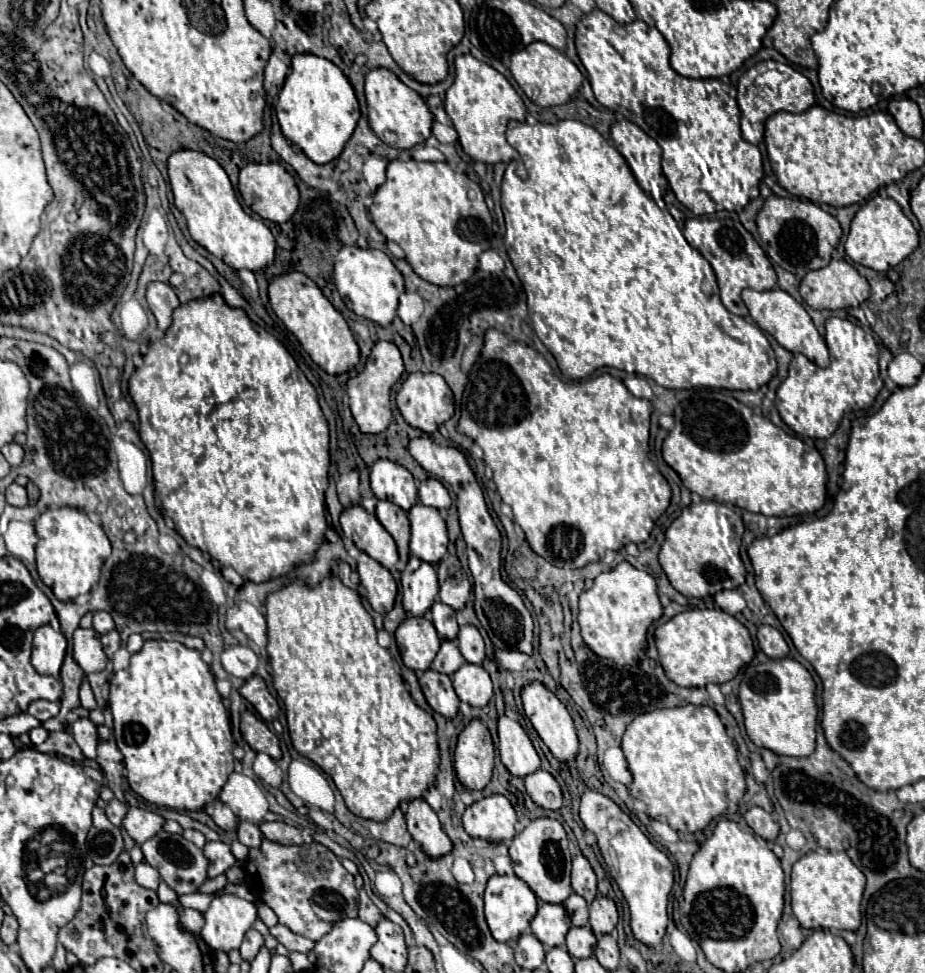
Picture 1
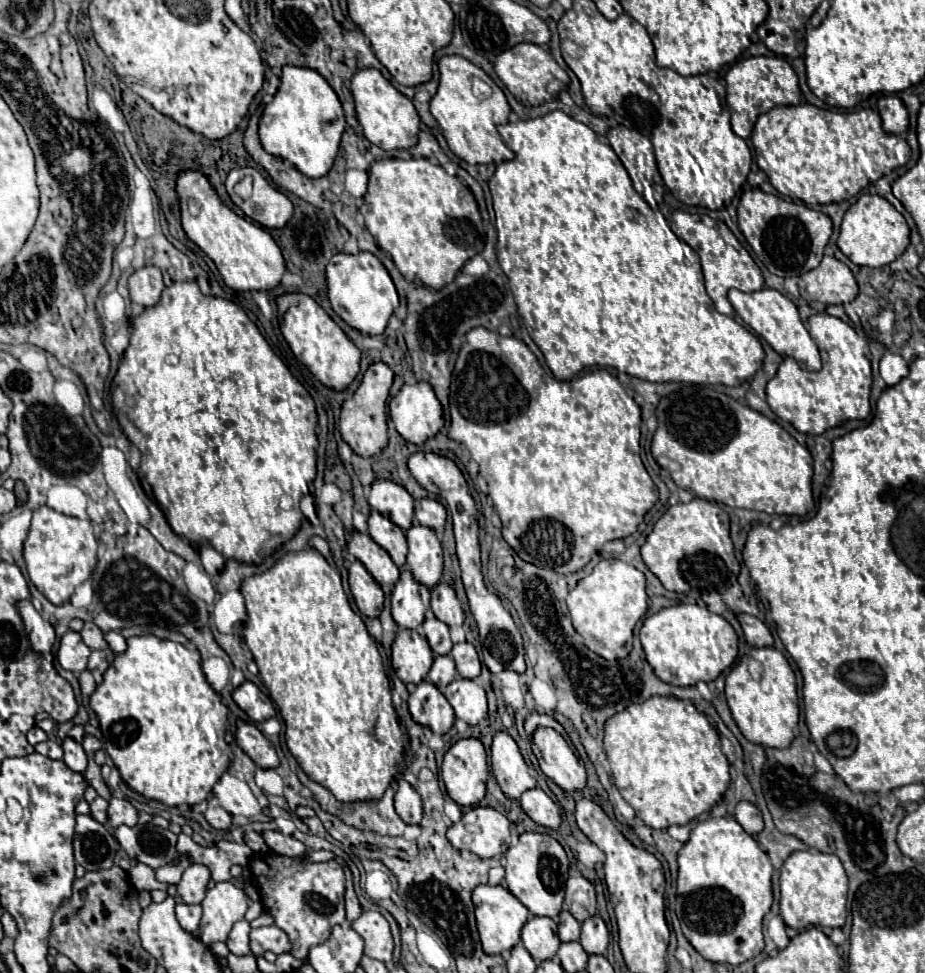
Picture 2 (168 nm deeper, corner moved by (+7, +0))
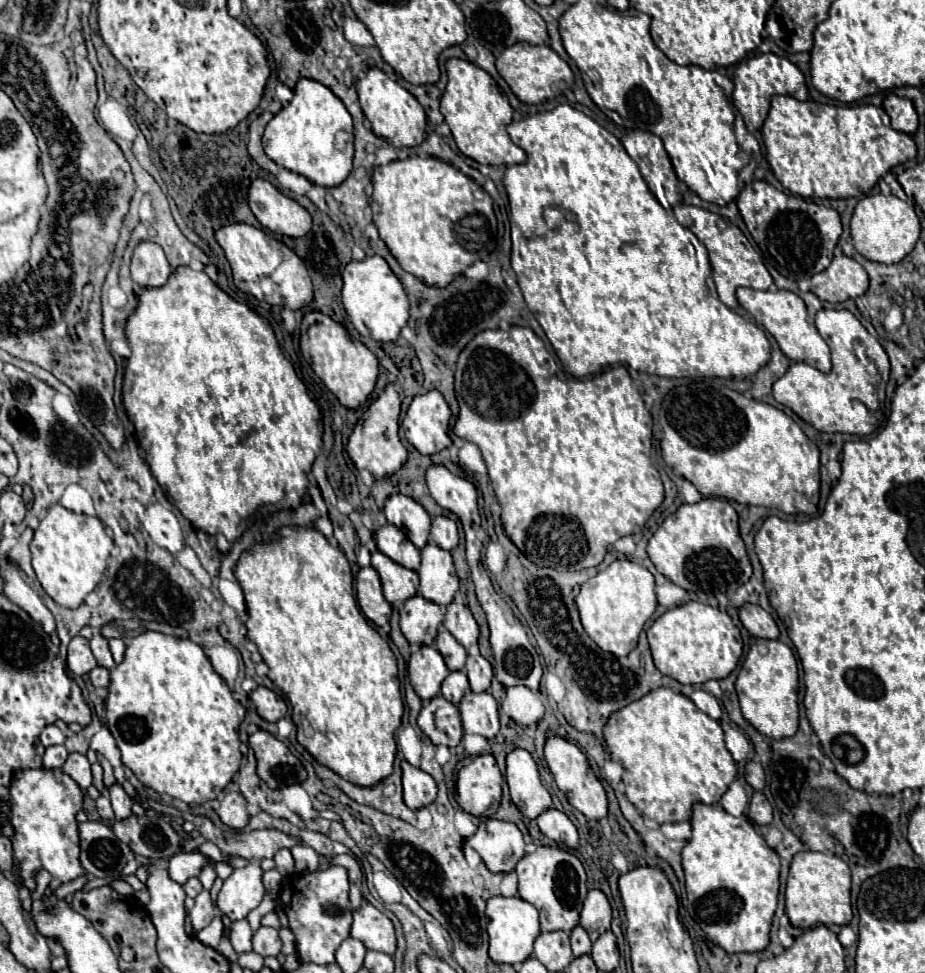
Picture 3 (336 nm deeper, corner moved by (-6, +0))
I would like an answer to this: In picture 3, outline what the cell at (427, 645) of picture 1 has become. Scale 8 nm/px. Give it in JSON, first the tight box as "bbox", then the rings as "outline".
{"bbox":[407,645,449,699],"outline":[[[423,645],[419,651],[411,655],[407,671],[409,671],[409,681],[421,699],[437,697],[441,683],[449,673],[443,655],[429,645]]]}

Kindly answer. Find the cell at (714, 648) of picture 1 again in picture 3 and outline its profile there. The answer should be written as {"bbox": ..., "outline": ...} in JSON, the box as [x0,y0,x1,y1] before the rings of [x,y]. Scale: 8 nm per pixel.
{"bbox":[647,601,743,685],"outline":[[[689,601],[663,613],[649,627],[647,639],[653,651],[655,667],[663,675],[689,685],[703,685],[709,679],[725,679],[739,665],[743,655],[741,633],[733,619],[725,611],[699,601]]]}

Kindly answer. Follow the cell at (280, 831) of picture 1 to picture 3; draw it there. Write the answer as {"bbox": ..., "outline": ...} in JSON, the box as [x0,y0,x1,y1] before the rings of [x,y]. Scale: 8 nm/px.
{"bbox":[291,843,319,873],"outline":[[[299,843],[299,845],[291,847],[291,853],[293,853],[293,859],[295,859],[297,873],[309,873],[309,871],[319,869],[319,855],[309,845]]]}

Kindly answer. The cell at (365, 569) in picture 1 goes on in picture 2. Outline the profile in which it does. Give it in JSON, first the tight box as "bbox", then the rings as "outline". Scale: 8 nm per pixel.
{"bbox":[348,561,384,619],"outline":[[[354,561],[348,573],[350,573],[350,579],[348,579],[350,591],[360,613],[370,619],[378,617],[384,603],[384,593],[378,587],[378,583],[372,579],[372,575],[366,571],[366,567],[360,561]]]}

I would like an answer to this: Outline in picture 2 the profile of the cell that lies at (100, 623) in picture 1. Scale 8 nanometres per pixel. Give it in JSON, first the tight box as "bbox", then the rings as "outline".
{"bbox":[80,623,108,651],"outline":[[[84,623],[84,629],[80,631],[82,641],[94,651],[94,649],[106,649],[108,643],[104,641],[104,633],[94,623]]]}

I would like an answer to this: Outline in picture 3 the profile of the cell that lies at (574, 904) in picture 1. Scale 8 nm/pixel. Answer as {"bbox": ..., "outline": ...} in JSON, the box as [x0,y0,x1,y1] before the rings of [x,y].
{"bbox":[571,925,593,957],"outline":[[[577,925],[577,927],[571,931],[571,949],[573,949],[573,955],[579,957],[579,955],[583,955],[583,953],[589,953],[589,951],[591,951],[591,945],[593,945],[593,943],[591,943],[587,931],[585,931],[581,925]]]}

